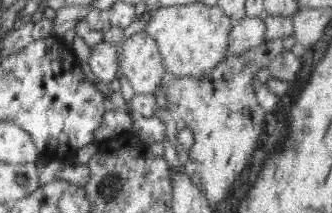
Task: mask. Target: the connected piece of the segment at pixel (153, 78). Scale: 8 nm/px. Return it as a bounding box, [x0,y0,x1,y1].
[119,31,168,94]

